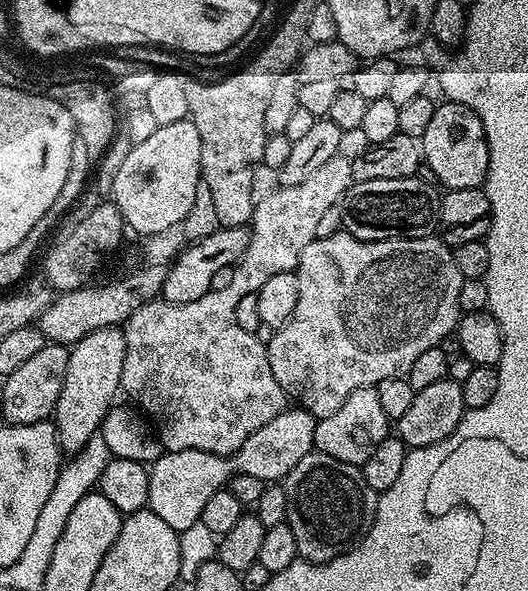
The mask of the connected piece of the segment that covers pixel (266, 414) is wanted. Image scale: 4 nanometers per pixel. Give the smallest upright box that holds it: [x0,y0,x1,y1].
[121,153,352,456]

